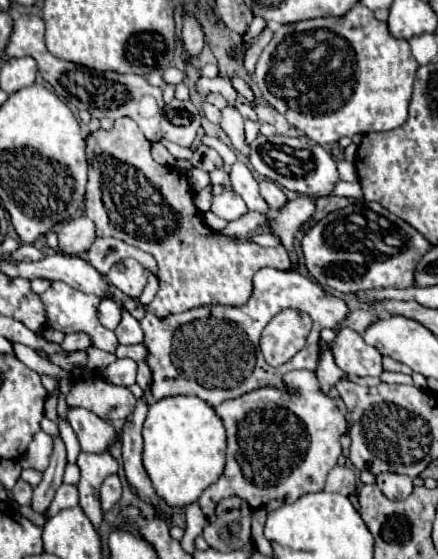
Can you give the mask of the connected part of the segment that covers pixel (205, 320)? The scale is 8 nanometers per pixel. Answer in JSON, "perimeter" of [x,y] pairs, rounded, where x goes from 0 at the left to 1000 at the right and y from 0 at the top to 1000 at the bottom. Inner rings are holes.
{"perimeter":[[[603,478],[582,488],[575,531],[548,549],[461,546],[379,571],[333,560],[320,581],[329,589],[329,617],[338,624],[333,649],[347,660],[347,714],[365,717],[393,707],[443,707],[493,728],[516,714],[553,710],[557,703],[589,692],[648,692],[644,671],[653,664],[721,664],[731,589],[763,589],[776,574],[785,574],[790,564],[790,542],[744,528],[712,499],[685,492],[680,485],[639,485],[621,478]],[[658,549],[703,560],[712,571],[712,592],[685,635],[671,635],[653,653],[616,657],[598,639],[589,606],[612,574]]]}

